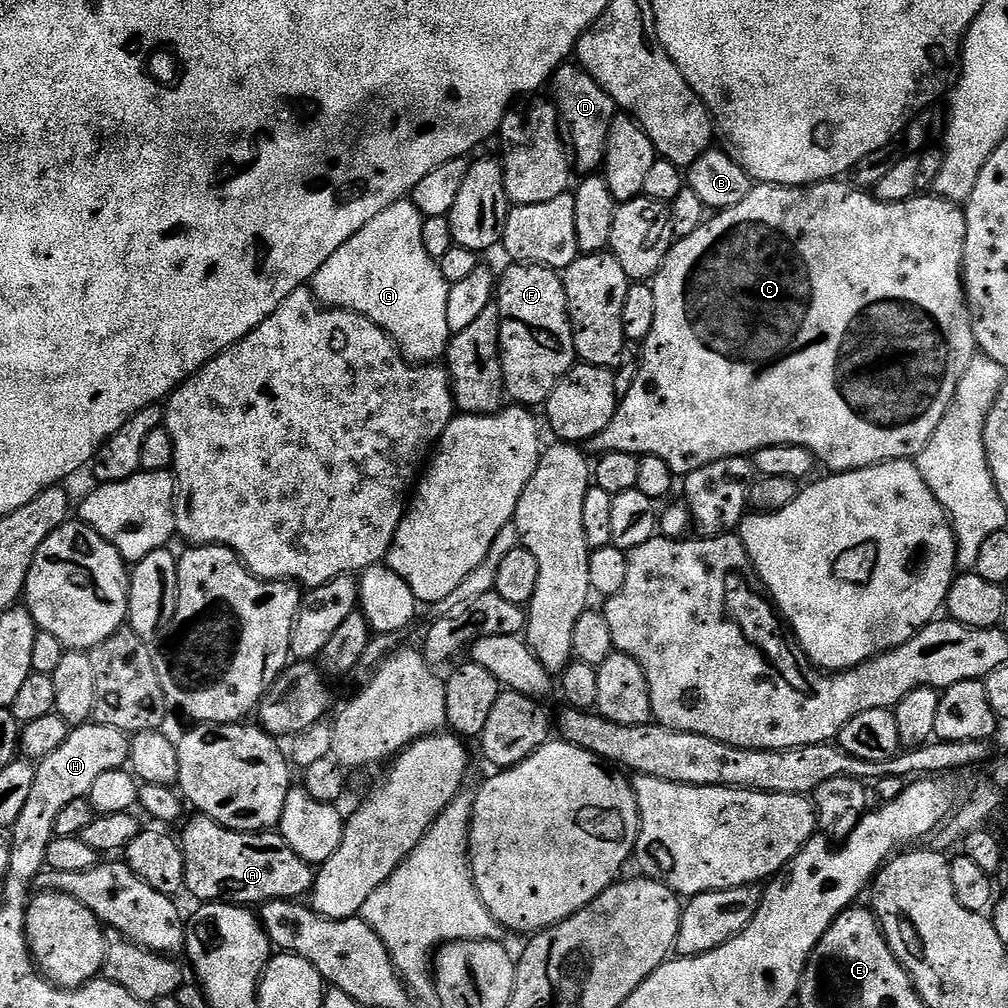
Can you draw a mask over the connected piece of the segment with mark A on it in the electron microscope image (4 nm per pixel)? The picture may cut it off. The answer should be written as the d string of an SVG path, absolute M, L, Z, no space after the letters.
M199 814L193 815L193 820L184 828L184 833L179 833L180 849L184 852L184 861L186 862L186 878L184 879L184 887L187 895L192 895L196 902L231 902L241 906L260 906L270 900L296 900L303 894L311 893L312 882L314 879L313 865L307 864L302 858L298 858L298 854L294 854L294 850L290 850L290 846L286 846L286 842L281 838L279 831L269 830L267 832L235 832L229 828L223 828L218 822L214 822L208 816Z

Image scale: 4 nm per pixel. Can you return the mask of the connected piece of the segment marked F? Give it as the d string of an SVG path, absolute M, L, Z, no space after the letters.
M512 262L509 268L499 273L494 303L500 310L500 361L504 375L504 391L509 401L520 406L547 405L554 386L576 367L578 357L574 346L572 323L568 317L566 290L561 273L555 268L541 264L522 264Z

